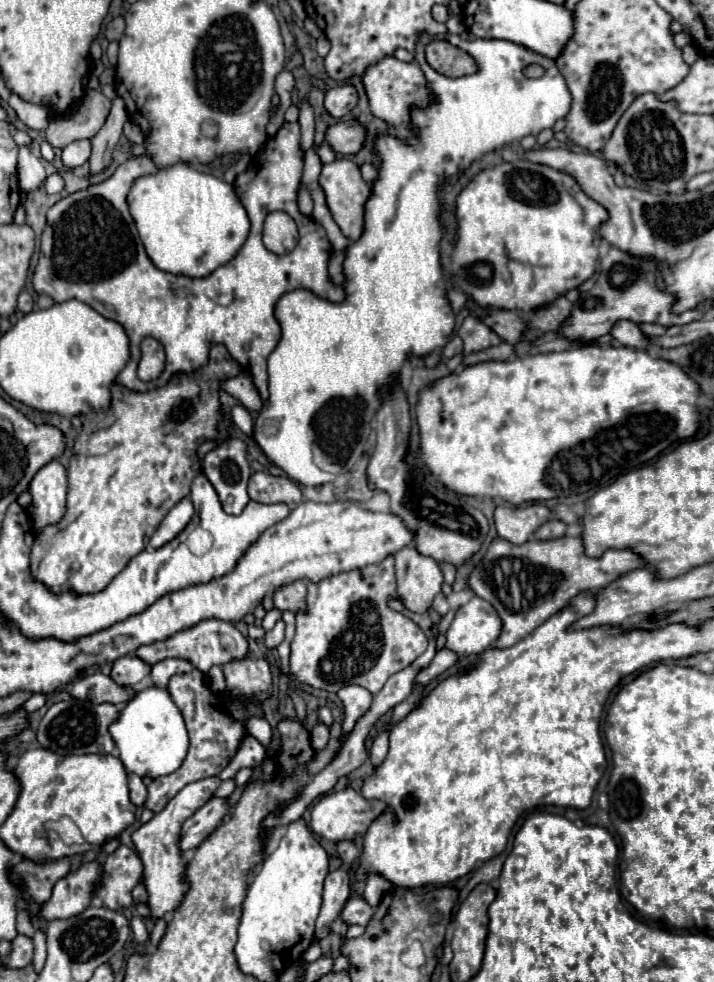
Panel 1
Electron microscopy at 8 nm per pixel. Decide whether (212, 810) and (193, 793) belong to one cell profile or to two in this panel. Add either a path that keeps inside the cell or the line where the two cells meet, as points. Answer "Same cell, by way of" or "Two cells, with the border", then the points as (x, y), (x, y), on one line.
Two cells, with the border (182, 853), (177, 845), (182, 824), (213, 797)

